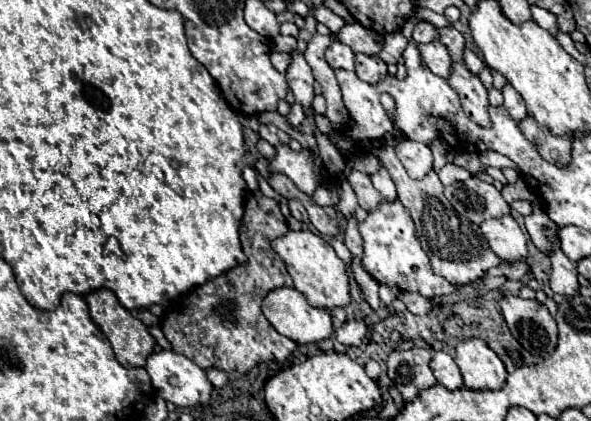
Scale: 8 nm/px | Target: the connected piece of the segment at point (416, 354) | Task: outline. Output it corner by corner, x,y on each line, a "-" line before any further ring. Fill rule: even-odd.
417,346
411,350
395,350
389,354
389,378
393,380
405,402
413,402
421,390
427,390
437,384
429,368
429,360
431,352

